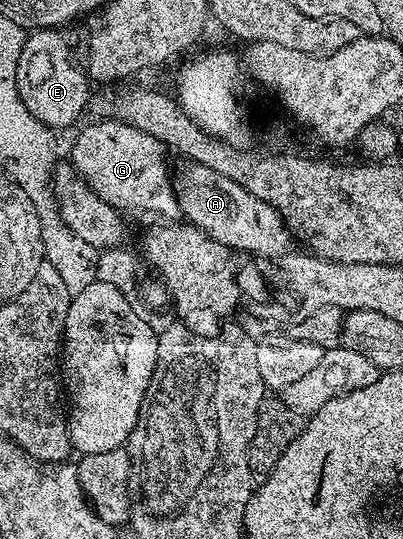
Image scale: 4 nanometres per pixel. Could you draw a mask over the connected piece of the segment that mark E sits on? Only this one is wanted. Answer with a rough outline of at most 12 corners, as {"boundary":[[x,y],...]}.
{"boundary":[[59,28],[34,29],[16,86],[61,131],[89,108],[90,78]]}

